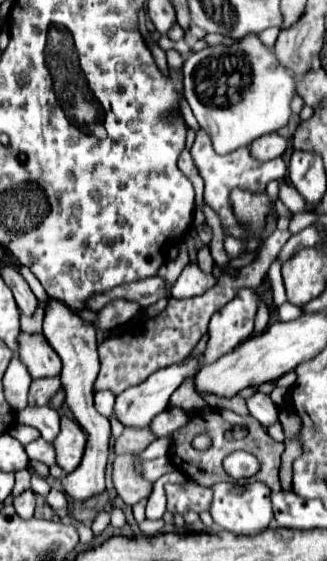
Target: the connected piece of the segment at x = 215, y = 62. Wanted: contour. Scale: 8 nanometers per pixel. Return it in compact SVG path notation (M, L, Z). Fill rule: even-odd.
M247 34L233 44L207 46L187 56L183 64L183 94L201 124L213 138L217 154L249 146L263 134L271 134L289 124L291 100L297 96L297 78L277 60L273 48L265 46L257 34Z

